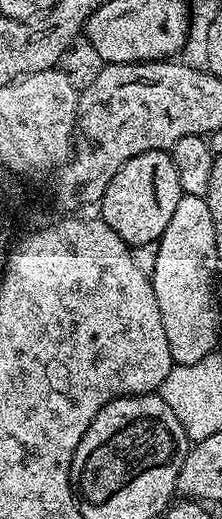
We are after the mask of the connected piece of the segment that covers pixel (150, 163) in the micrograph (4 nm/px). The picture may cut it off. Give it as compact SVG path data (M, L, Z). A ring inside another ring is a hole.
M162 149L146 151L118 167L98 202L99 216L129 247L155 245L174 216L181 196L178 171L171 152Z

